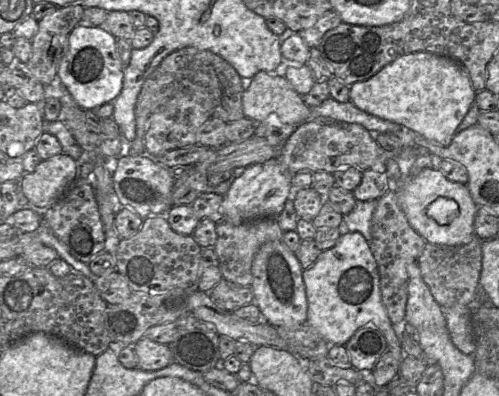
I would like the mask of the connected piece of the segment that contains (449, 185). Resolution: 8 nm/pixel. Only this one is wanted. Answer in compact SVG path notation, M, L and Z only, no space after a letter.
M425 168L406 181L393 184L399 207L409 224L426 241L439 246L460 246L475 235L474 220L478 206L467 184L448 180L440 170Z

